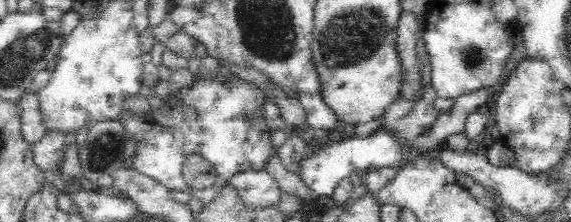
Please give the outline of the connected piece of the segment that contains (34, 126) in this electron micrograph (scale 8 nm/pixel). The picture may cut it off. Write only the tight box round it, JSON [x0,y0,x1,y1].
[19,92,47,145]

